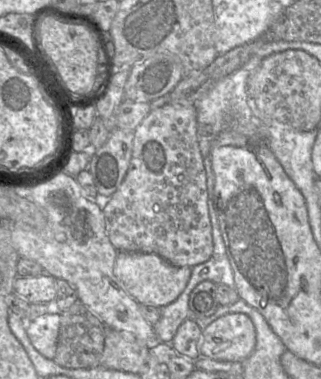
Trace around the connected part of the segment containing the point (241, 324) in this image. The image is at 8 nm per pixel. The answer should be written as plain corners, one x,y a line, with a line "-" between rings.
244,313
225,314
202,330
200,356
217,361
242,362
256,345
256,331

